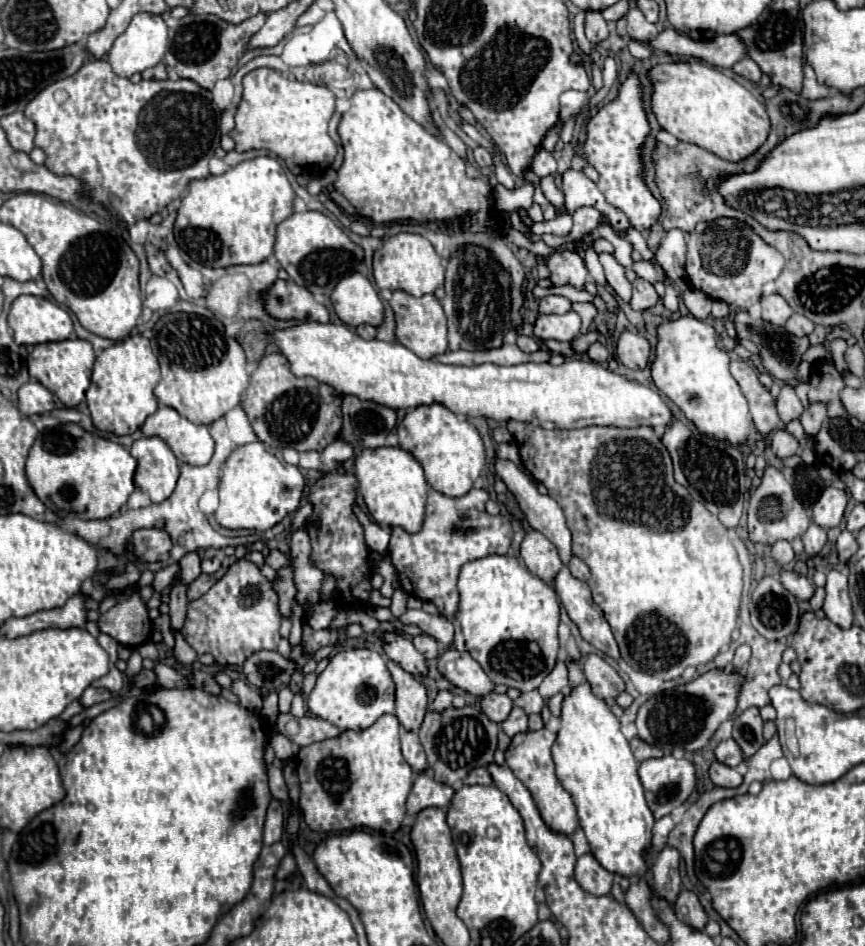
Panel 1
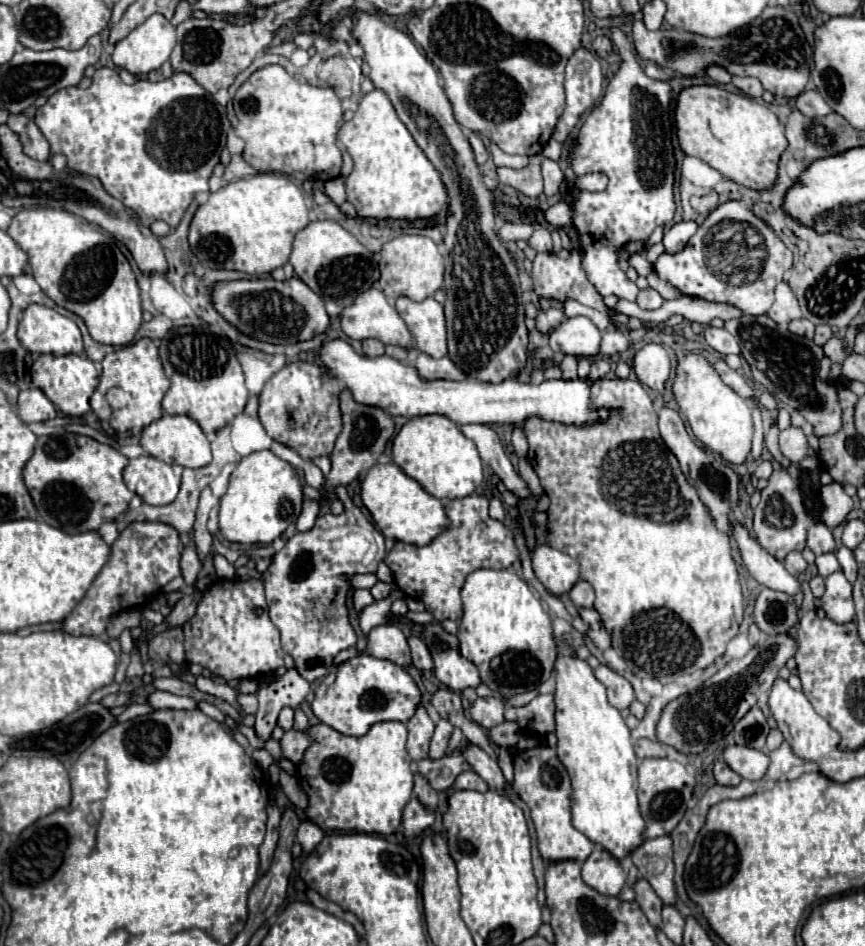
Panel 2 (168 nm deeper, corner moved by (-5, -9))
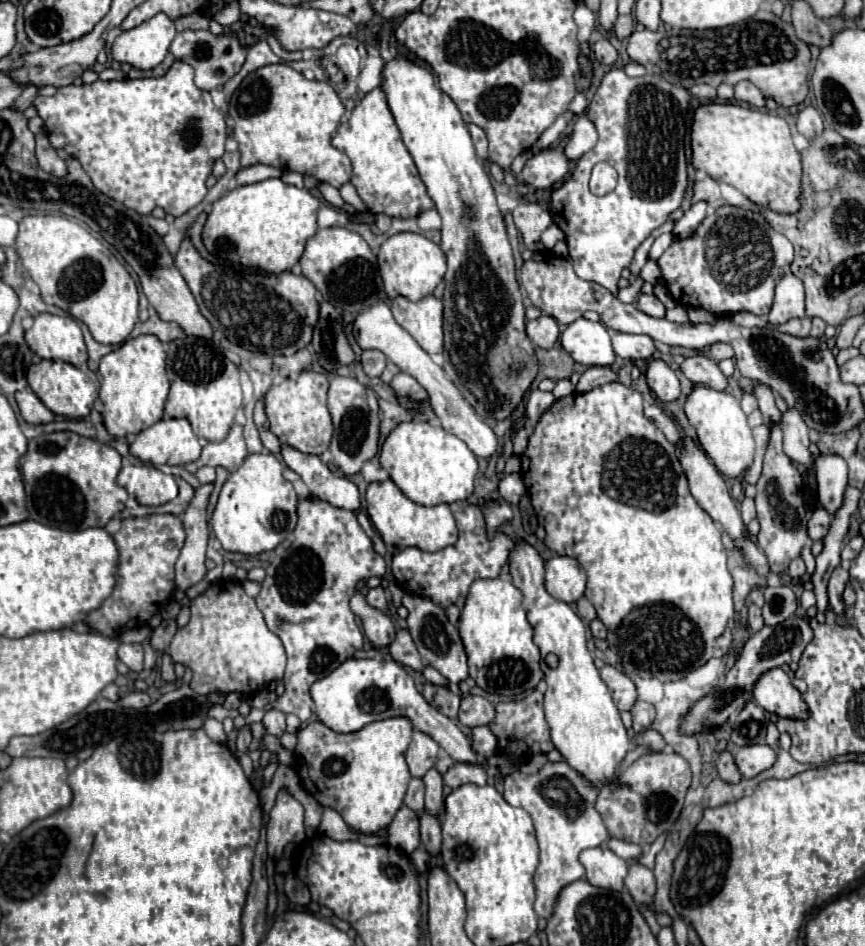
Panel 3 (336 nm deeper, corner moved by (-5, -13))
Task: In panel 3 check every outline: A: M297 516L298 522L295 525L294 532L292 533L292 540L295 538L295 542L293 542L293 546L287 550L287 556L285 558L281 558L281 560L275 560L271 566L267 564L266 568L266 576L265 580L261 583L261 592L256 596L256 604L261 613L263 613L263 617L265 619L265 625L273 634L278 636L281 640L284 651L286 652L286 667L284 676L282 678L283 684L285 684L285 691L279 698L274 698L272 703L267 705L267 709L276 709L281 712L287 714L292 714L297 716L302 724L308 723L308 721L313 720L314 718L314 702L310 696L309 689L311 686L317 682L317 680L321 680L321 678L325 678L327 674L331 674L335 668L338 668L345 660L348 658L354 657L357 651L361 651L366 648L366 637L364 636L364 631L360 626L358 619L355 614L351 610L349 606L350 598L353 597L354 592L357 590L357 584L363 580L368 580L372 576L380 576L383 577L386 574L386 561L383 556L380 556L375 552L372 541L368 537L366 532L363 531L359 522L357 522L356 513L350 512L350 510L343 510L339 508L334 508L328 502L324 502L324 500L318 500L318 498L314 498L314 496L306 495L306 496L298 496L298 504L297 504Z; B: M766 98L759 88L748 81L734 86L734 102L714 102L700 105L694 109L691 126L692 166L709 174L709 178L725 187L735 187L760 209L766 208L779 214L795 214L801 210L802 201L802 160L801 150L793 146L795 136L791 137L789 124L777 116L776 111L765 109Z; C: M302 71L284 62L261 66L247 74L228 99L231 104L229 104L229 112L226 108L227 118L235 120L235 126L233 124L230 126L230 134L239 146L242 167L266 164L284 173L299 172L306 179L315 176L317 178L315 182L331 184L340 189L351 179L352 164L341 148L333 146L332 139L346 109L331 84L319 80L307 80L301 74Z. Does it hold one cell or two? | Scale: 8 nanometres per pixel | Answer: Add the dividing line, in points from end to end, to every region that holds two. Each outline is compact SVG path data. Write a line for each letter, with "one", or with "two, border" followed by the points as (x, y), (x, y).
A: one
B: two, border (734, 102), (744, 103), (754, 108), (764, 108)
C: one

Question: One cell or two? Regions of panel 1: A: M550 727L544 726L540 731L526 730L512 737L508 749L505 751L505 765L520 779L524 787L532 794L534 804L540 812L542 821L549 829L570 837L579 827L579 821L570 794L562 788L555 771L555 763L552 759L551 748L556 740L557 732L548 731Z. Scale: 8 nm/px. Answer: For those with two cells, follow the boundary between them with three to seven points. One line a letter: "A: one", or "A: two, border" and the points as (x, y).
A: one

